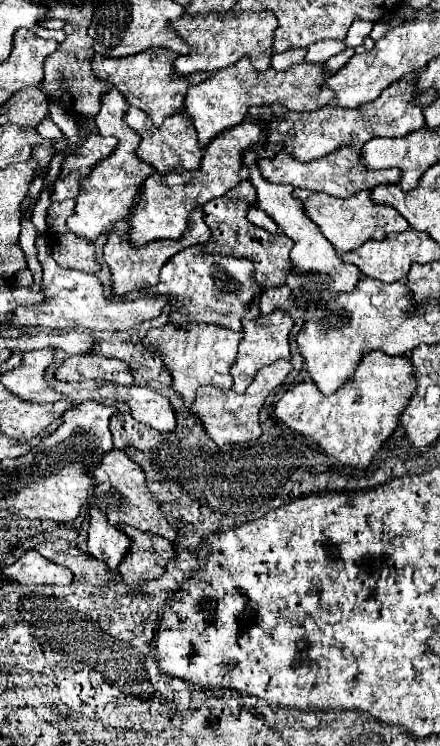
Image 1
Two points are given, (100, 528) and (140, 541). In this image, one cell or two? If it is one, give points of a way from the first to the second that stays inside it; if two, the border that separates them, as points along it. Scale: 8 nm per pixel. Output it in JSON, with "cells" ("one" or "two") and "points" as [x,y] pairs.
{"cells":"two","points":[[116,571],[121,565],[123,558],[127,556],[131,549],[131,537],[127,536],[125,531],[122,531],[118,526]]}

